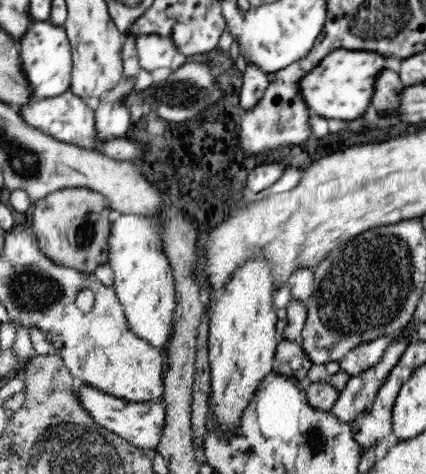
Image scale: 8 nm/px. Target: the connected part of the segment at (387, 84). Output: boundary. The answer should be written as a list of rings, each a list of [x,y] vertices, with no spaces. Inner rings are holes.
[[[385,70],[376,83],[376,92],[372,101],[378,115],[384,118],[398,116],[401,113],[401,102],[406,86],[400,75],[394,71]]]

